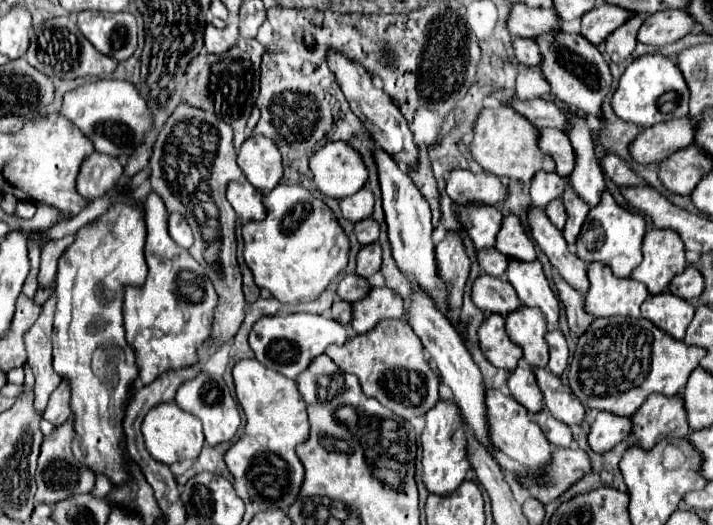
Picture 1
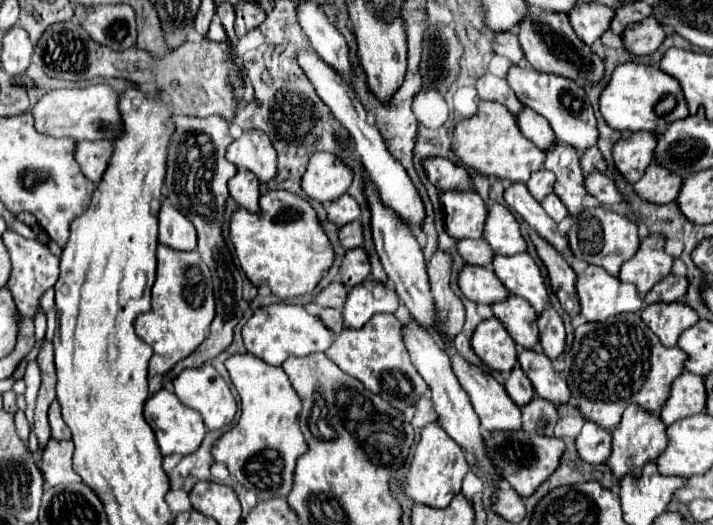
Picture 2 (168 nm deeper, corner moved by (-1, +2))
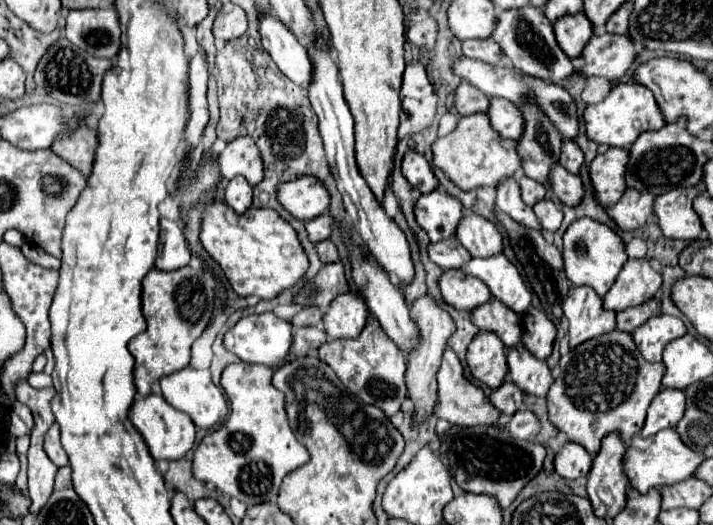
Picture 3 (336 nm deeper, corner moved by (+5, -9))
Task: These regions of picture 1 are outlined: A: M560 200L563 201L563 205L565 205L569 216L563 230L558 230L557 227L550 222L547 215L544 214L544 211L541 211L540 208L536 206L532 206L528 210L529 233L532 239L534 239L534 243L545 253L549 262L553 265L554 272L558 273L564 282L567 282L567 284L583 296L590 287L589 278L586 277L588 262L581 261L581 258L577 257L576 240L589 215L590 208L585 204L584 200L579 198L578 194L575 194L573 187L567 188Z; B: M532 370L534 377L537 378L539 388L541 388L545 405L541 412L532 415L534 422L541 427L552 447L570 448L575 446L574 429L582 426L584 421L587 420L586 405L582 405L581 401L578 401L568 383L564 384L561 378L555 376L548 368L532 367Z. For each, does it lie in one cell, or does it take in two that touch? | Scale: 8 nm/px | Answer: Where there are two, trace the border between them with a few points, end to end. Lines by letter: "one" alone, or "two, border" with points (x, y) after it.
A: two, border (562, 230), (561, 232), (568, 249), (575, 253)
B: two, border (545, 406), (556, 419), (574, 428)

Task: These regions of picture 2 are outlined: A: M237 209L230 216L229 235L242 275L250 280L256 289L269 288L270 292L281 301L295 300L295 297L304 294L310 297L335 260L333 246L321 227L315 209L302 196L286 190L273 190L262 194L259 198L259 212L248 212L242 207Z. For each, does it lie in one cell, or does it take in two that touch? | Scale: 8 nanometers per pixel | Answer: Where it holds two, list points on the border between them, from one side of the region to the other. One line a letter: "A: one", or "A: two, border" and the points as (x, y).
A: one

